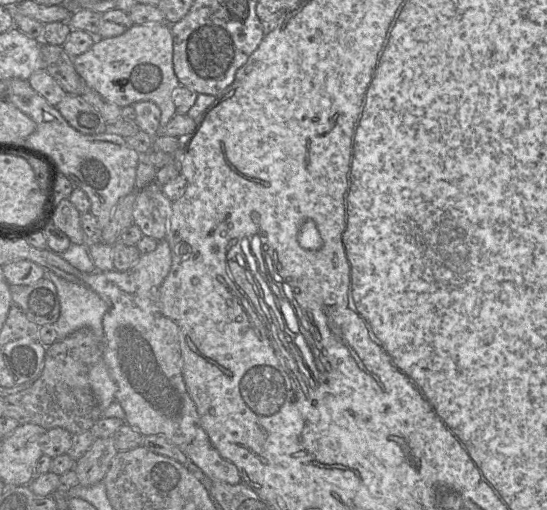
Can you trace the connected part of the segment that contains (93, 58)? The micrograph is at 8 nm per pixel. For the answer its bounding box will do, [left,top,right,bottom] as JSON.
[73,24,180,135]

